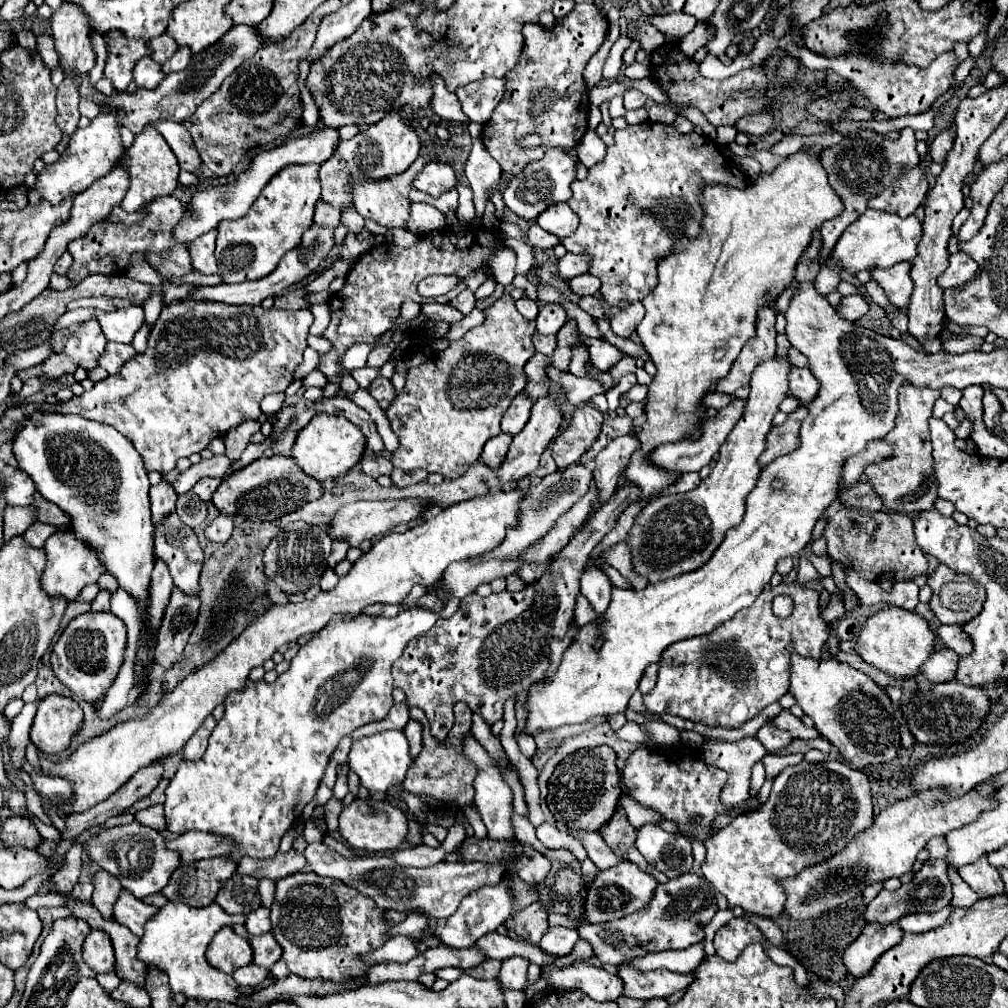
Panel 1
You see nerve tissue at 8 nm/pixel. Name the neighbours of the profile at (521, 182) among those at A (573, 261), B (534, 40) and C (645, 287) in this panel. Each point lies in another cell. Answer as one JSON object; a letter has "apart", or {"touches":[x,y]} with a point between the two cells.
{"A":"apart","B":{"touches":[517,175]},"C":{"touches":[571,189]}}

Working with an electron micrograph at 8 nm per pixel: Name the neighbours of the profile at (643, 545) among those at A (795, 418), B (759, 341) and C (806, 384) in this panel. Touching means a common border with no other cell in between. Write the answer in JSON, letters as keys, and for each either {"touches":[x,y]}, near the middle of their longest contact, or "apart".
{"A":{"touches":[764,448]},"B":{"touches":[757,366]},"C":{"touches":[787,377]}}

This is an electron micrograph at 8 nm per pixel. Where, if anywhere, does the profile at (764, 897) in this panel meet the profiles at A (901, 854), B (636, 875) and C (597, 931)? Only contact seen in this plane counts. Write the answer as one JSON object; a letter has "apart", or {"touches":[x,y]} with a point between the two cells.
{"A":{"touches":[819,863]},"B":"apart","C":{"touches":[711,885]}}

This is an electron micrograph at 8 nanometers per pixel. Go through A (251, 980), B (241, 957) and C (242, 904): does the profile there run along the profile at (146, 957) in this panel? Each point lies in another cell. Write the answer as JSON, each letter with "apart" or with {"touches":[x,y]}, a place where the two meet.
{"A":{"touches":[235,981]},"B":{"touches":[207,949]},"C":{"touches":[228,912]}}

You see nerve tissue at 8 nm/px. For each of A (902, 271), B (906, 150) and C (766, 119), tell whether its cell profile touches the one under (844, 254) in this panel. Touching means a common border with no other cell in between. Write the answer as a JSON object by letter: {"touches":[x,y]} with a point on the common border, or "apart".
{"A":{"touches":[890,266]},"B":{"touches":[837,241]},"C":"apart"}

